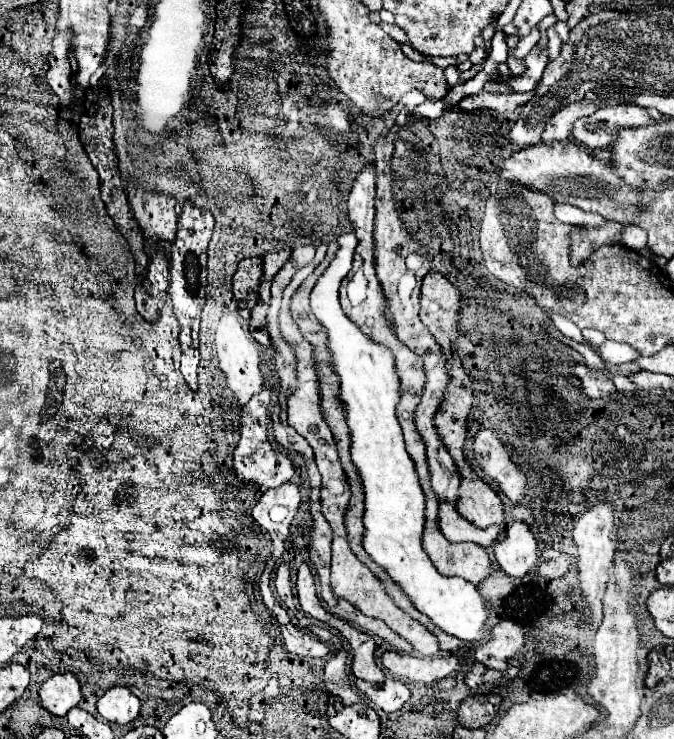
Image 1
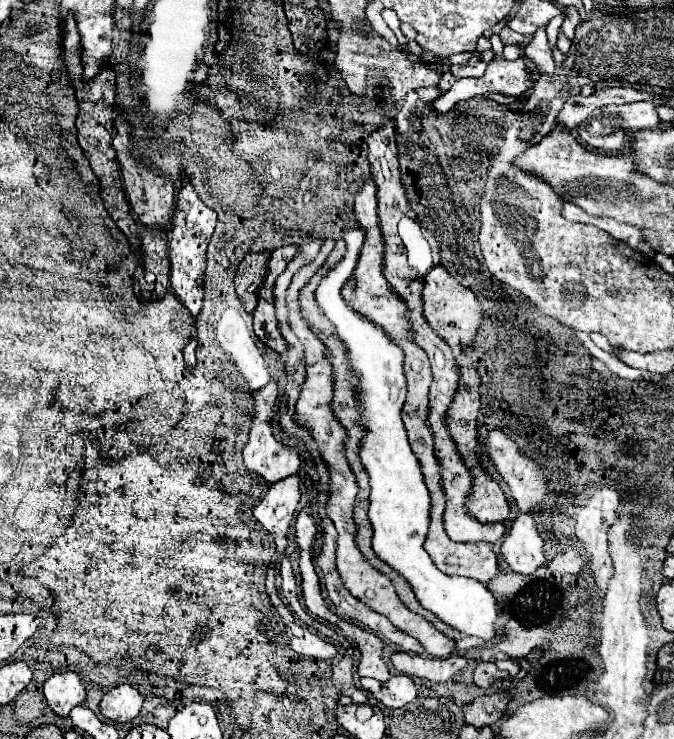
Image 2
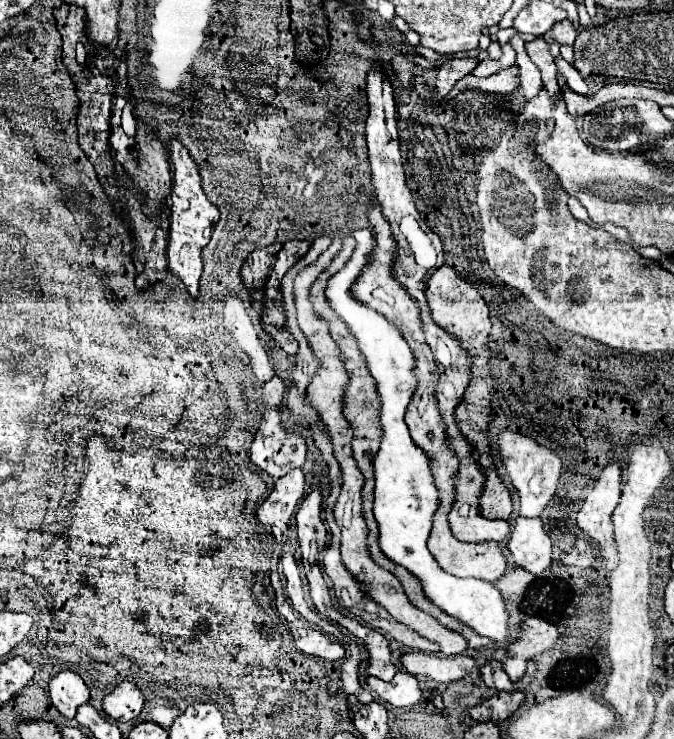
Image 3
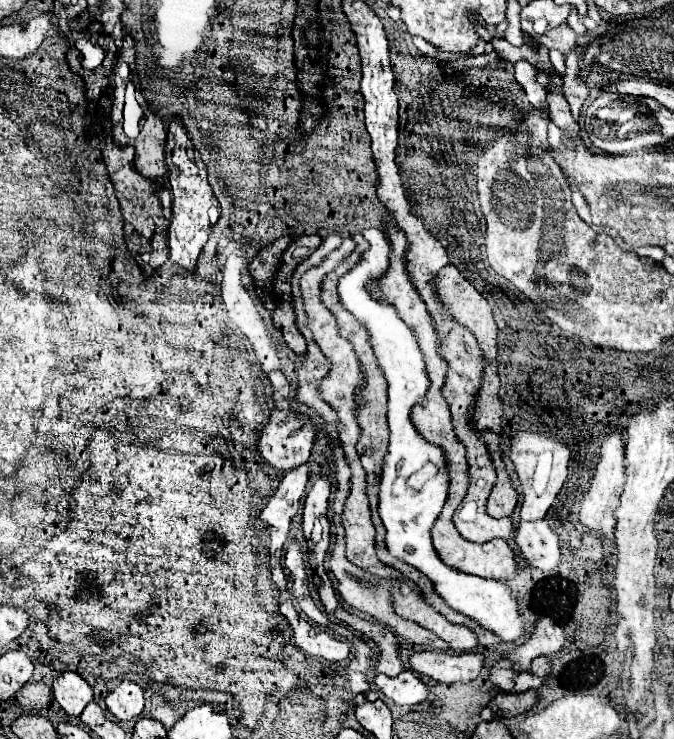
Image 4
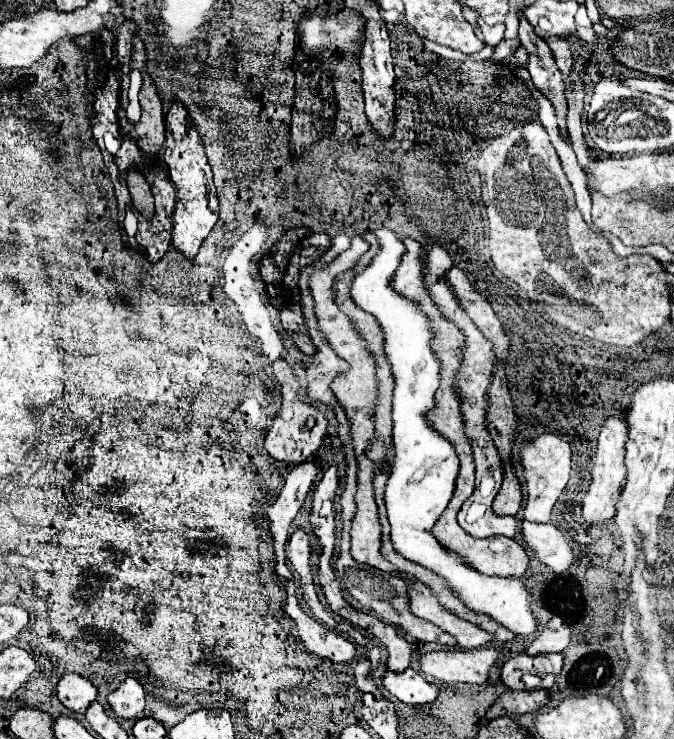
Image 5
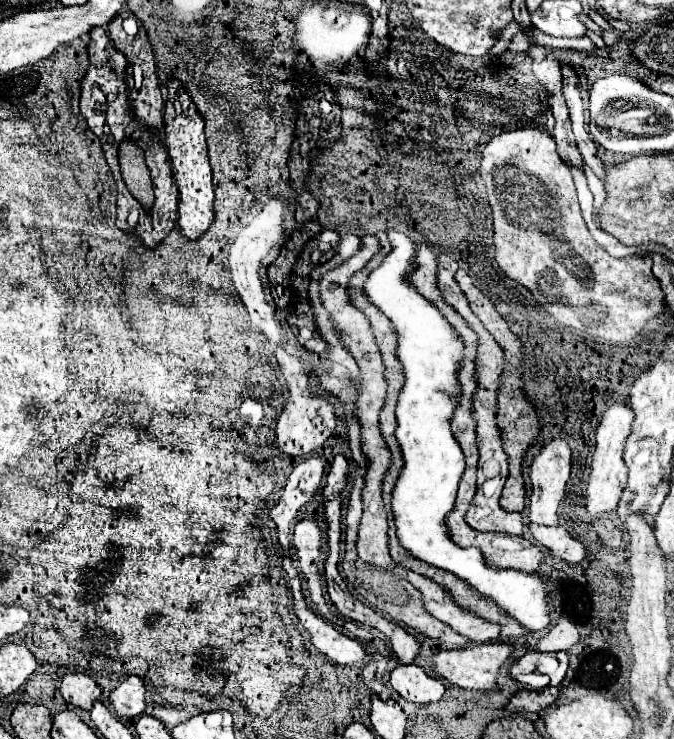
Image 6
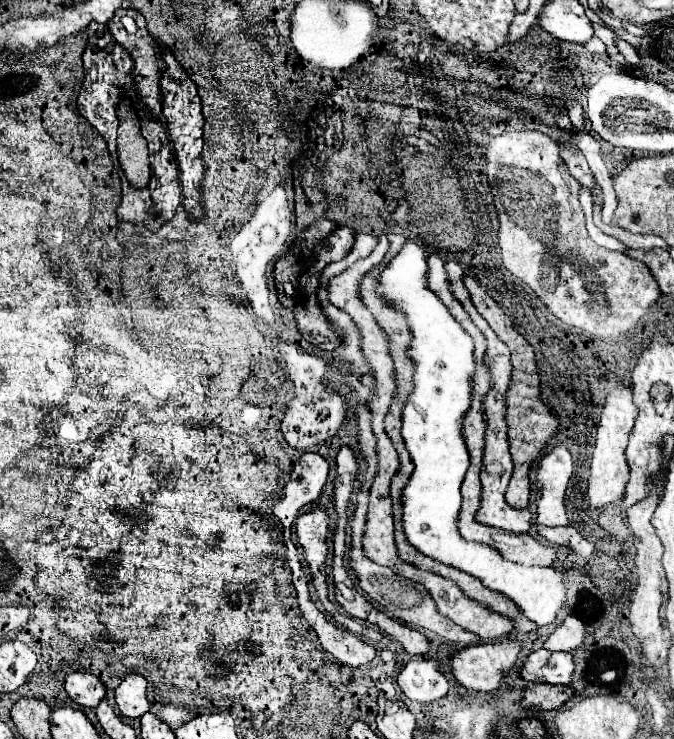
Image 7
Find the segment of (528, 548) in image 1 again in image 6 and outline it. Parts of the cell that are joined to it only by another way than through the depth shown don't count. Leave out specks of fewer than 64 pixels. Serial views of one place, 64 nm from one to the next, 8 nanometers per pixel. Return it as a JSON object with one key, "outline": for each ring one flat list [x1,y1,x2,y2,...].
{"outline":[[528,524,528,528,534,544,546,548,556,560,562,560,566,564,578,564,586,558,586,550,582,550,582,544,574,544,572,536,562,526]]}

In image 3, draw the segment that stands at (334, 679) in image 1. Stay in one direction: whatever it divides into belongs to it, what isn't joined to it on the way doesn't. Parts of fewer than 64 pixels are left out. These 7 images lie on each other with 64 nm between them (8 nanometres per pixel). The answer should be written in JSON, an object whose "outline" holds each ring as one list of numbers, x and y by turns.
{"outline":[[352,650,348,652,348,656,344,658,344,662,340,664,340,680,342,680,342,690,346,694,354,694,358,698,358,702,362,704,368,704,373,701,372,694,368,690,362,688,360,684,360,676,358,676,358,664,360,664,360,658,358,658,358,650]]}

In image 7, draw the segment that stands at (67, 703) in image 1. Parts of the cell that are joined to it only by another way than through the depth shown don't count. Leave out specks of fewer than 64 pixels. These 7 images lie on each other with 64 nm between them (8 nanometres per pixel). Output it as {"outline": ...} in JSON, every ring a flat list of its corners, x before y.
{"outline":[[86,672,68,674,64,678,64,690,68,692,72,702,86,706,86,708,98,706,98,702,104,700,104,696,106,696,104,684,96,676,86,674]]}

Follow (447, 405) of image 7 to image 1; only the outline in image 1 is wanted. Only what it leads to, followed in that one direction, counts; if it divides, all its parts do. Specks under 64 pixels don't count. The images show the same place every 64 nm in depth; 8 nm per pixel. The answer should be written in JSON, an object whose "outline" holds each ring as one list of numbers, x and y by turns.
{"outline":[[354,232,338,236,338,252,318,278,310,294,310,308,322,324,330,350,330,366,338,376,338,402,344,408,350,430,350,456,360,482,364,486,364,538,362,546,370,558,386,570,386,574,410,598,414,608,426,614,442,632,468,642,480,642,486,636,486,602,478,588,462,578,438,576,434,564,422,550,424,528,424,494,414,472,414,462,406,452,402,428,396,420,396,404,400,400,400,384,394,370,394,358,388,348,374,344,360,328,342,312,338,300,340,282,352,268,356,250]]}

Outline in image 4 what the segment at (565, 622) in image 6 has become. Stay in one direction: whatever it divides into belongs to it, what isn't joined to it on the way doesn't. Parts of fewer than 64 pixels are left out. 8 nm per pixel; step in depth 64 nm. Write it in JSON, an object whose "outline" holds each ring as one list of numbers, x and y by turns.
{"outline":[[542,616,538,618,530,638,506,654,506,658,514,664,514,672,526,672,526,664,530,664,536,656,552,656,564,644,564,630,550,616]]}

